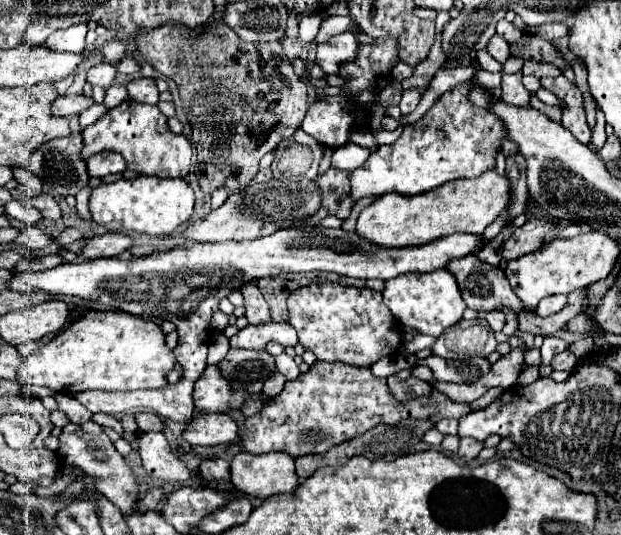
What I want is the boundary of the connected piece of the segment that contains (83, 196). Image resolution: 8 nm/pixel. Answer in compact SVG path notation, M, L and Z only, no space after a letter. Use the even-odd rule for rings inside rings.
M83 187L77 195L75 195L75 199L77 199L77 211L79 211L79 215L85 219L85 221L89 221L89 209L87 209L87 201L89 201L89 195L91 195L91 187Z

